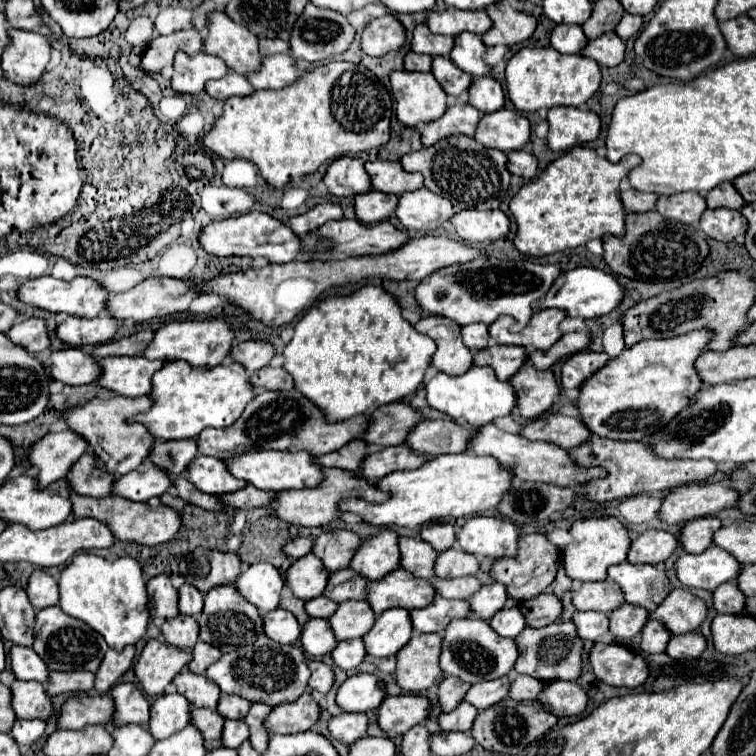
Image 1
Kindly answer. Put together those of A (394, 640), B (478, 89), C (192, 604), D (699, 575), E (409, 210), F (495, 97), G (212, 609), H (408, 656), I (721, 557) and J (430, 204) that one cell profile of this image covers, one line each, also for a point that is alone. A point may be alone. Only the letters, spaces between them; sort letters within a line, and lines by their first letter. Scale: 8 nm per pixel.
A
B F
C
D I
E J
G
H

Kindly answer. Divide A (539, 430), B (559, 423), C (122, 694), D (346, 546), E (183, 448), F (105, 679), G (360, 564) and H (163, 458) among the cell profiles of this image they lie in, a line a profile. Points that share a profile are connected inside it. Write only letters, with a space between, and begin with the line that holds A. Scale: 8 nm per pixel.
A B
C
D
E H
F
G

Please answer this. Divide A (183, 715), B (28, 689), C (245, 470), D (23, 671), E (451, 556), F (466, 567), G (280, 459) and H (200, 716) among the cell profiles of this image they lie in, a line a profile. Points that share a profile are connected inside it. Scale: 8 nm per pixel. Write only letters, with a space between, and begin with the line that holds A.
A
B
C G
D
E F
H

